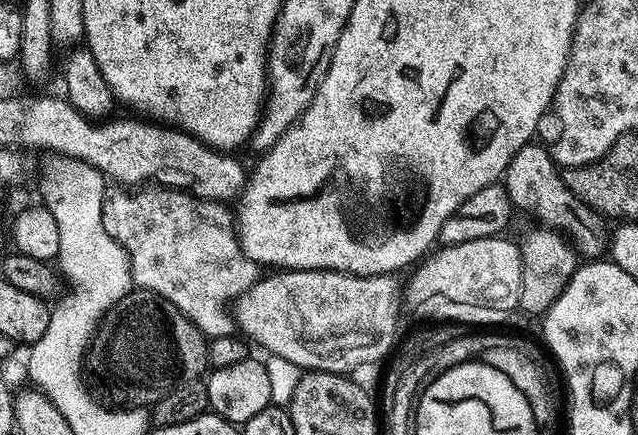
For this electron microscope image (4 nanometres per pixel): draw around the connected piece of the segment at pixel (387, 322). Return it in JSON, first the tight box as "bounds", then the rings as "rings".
{"bounds":[233,269,401,374],"rings":[[[285,269],[268,274],[271,275],[260,277],[233,303],[234,325],[252,343],[255,341],[257,345],[264,346],[268,355],[289,360],[304,371],[347,374],[355,372],[351,370],[358,366],[371,366],[383,357],[384,361],[396,349],[395,325],[399,322],[399,310],[401,314],[401,286],[394,282],[396,279],[392,275],[361,276],[336,270]]]}

